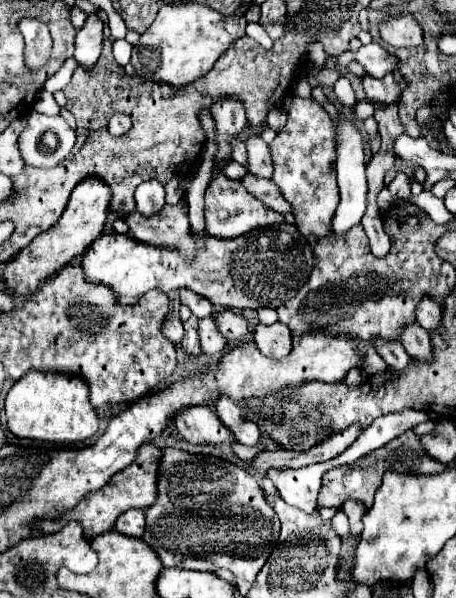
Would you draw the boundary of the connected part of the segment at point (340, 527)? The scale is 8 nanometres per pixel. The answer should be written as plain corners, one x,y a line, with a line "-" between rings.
338,510
336,516
332,518
332,526
334,526
336,534
340,534
340,536
348,534
348,520
346,520
346,514
342,510

